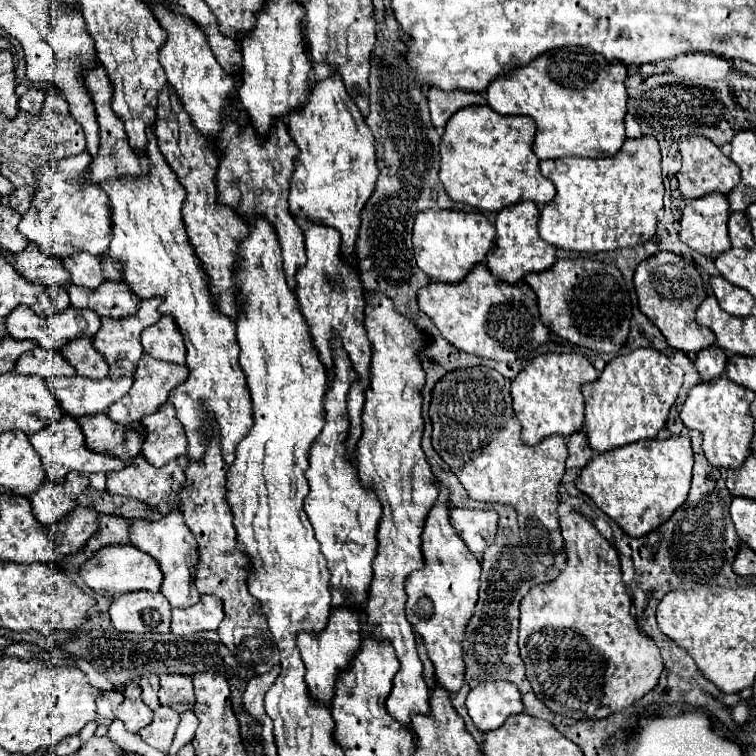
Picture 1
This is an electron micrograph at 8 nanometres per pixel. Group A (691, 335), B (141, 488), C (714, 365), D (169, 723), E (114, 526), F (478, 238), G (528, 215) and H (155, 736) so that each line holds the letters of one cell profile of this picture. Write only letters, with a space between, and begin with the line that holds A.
A
B
C
D H
E
F
G

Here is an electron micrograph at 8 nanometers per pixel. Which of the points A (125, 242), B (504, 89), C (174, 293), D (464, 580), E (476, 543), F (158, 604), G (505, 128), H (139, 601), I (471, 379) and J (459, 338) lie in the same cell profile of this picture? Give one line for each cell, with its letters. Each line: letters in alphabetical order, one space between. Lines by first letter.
A C
B
D
E
F H
G
I
J

